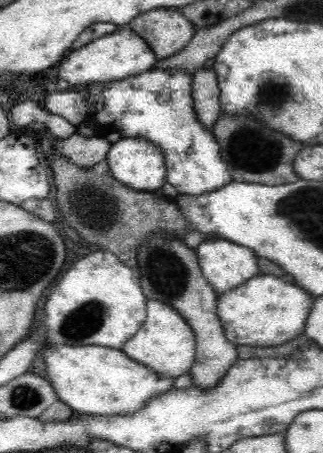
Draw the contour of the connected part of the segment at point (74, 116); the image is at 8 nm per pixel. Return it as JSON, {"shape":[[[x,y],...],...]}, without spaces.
{"shape":[[[54,92],[46,98],[46,110],[50,114],[62,116],[64,120],[68,120],[72,126],[80,126],[82,122],[86,122],[88,116],[88,106],[84,104],[84,100],[80,98],[78,92]]]}

